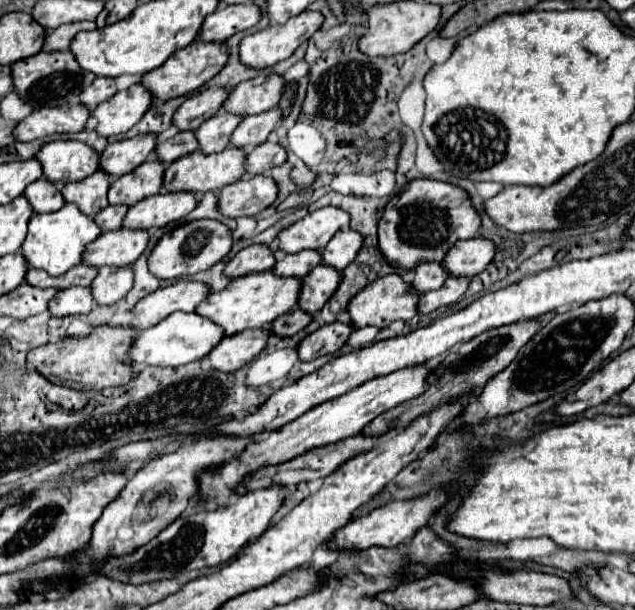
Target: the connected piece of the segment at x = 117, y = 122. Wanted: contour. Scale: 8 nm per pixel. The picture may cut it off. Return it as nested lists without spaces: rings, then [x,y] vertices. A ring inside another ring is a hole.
[[[141,82],[123,92],[117,92],[113,98],[105,100],[93,110],[93,116],[97,118],[97,134],[117,136],[127,132],[145,116],[151,104],[153,94],[149,94],[149,90]]]

